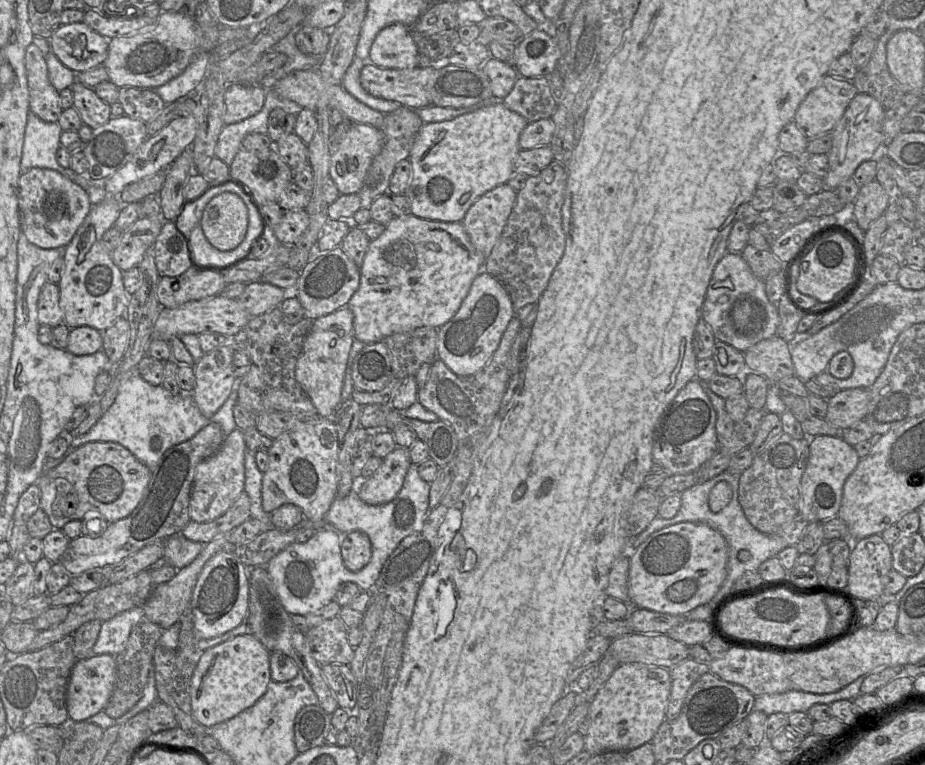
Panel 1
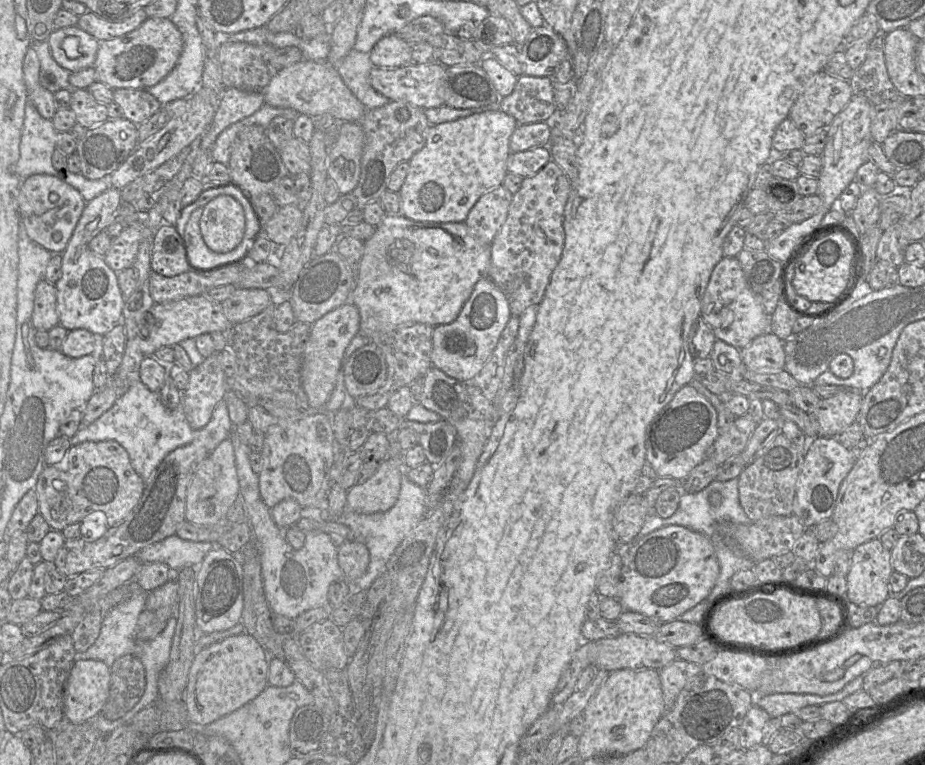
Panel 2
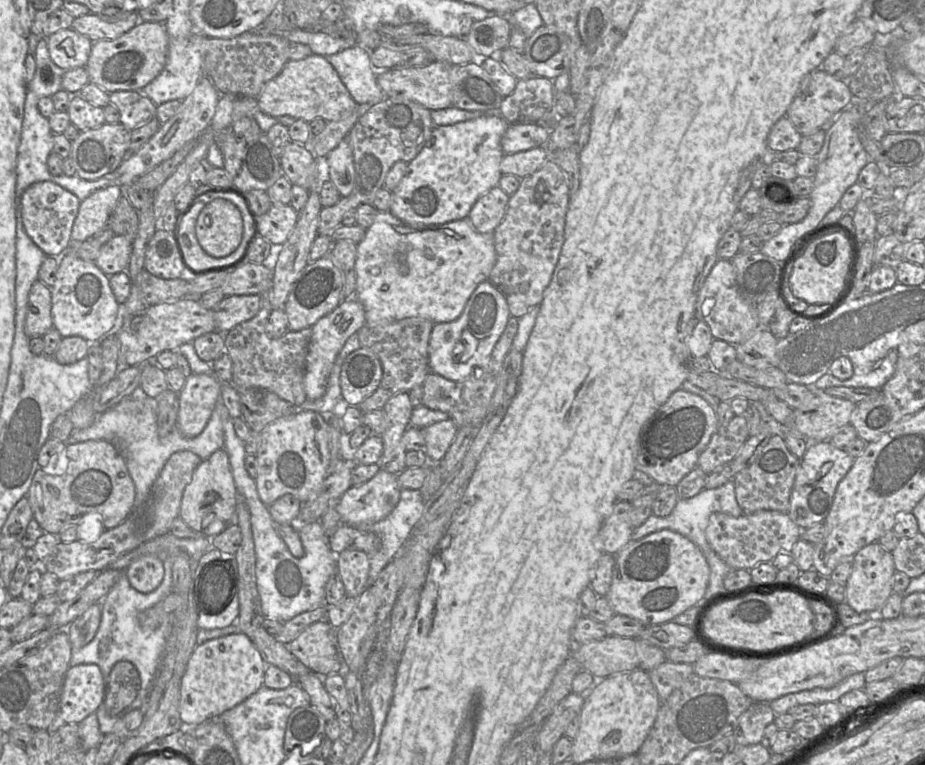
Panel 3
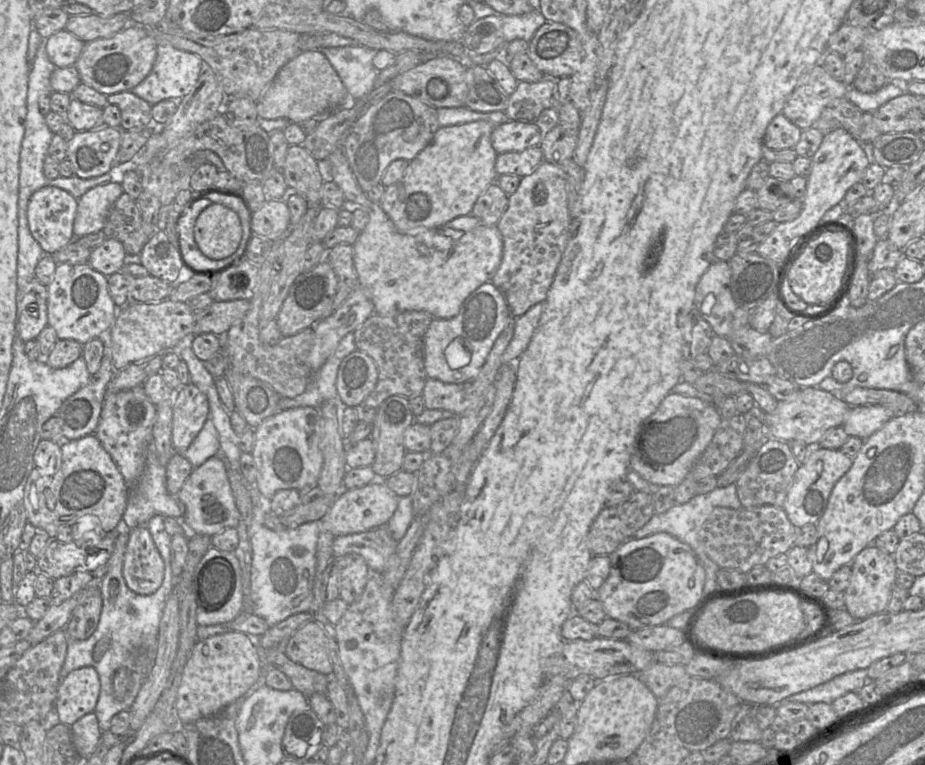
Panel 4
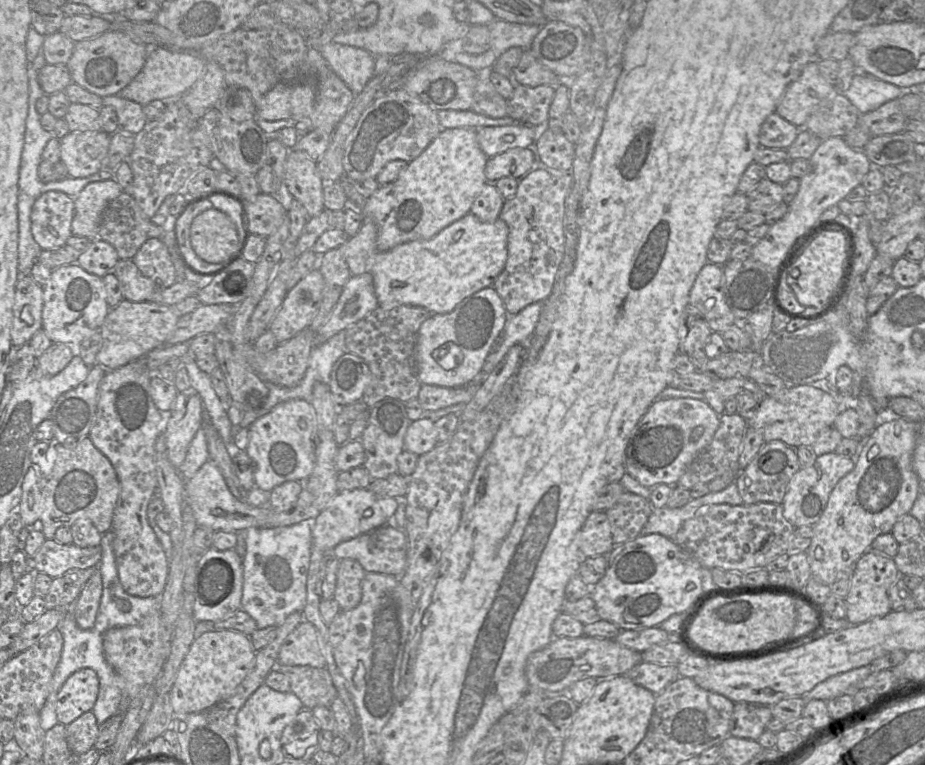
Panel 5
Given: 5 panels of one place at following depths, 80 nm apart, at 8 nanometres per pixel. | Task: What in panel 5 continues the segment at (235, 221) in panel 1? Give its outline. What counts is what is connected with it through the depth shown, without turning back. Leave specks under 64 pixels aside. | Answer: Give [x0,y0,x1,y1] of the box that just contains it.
[190,208,240,263]

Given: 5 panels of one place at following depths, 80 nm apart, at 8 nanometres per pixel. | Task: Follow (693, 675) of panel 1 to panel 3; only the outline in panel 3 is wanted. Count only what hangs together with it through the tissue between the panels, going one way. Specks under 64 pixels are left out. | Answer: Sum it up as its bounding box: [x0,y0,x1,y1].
[648,660,694,706]

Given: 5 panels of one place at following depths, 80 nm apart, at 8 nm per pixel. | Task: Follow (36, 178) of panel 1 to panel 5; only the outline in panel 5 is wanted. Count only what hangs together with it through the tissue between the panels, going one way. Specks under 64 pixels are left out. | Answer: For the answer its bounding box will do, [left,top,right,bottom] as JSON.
[31,191,74,250]

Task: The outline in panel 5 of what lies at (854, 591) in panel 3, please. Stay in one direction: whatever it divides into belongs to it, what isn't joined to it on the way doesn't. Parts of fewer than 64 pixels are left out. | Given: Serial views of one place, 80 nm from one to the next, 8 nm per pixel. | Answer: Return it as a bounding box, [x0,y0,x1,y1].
[845,549,899,624]

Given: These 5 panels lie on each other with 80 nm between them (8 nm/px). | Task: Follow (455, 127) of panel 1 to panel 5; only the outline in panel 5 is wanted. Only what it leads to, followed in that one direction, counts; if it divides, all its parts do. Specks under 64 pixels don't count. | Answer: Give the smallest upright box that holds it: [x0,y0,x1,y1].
[362,127,489,251]

